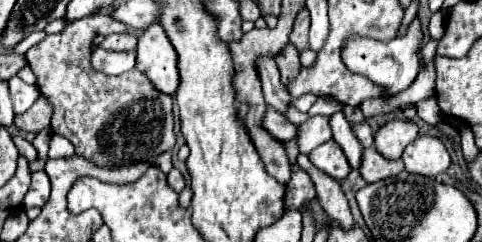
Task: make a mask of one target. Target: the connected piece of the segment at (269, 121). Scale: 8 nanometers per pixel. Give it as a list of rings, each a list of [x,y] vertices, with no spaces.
[[[271,108],[265,112],[261,126],[263,126],[275,140],[281,140],[281,142],[283,142],[283,140],[291,140],[291,138],[295,138],[295,134],[297,134],[297,126],[291,124],[283,114],[273,112]]]

